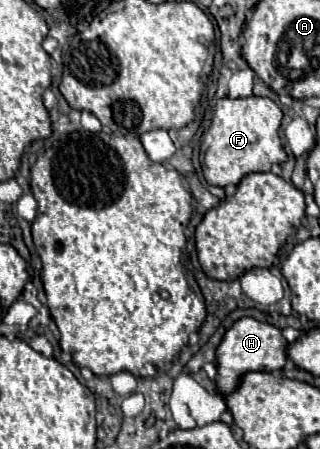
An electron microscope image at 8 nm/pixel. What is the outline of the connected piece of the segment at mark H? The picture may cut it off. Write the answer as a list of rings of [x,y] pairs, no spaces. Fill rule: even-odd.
[[[241,318],[237,320],[223,336],[221,344],[217,346],[217,376],[215,386],[219,394],[231,394],[239,388],[243,374],[247,372],[275,372],[281,370],[287,362],[287,340],[281,336],[281,330],[269,326],[265,322],[257,322],[255,318]]]

